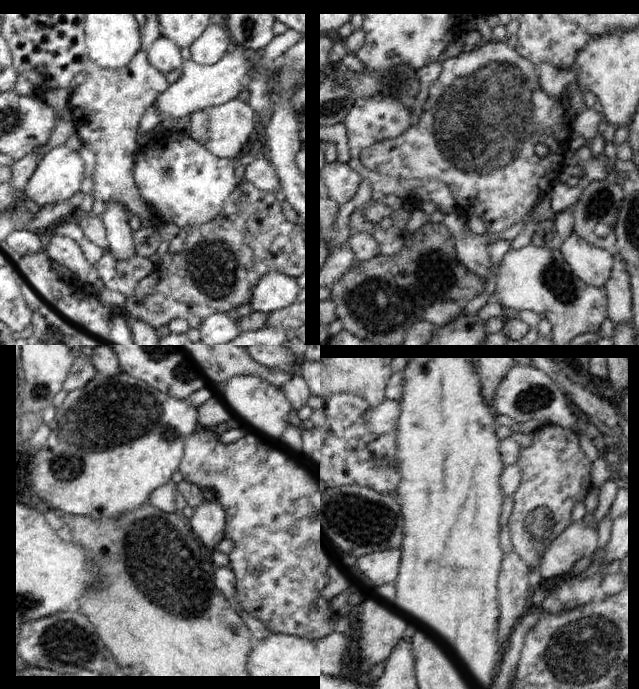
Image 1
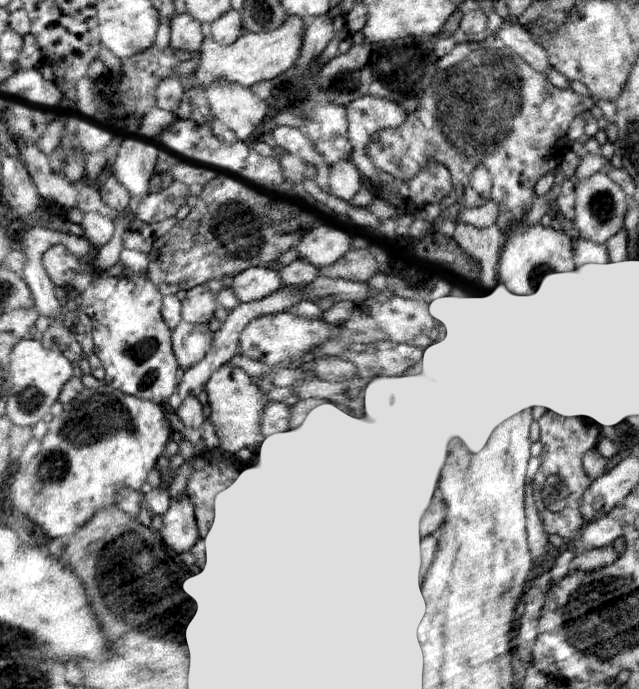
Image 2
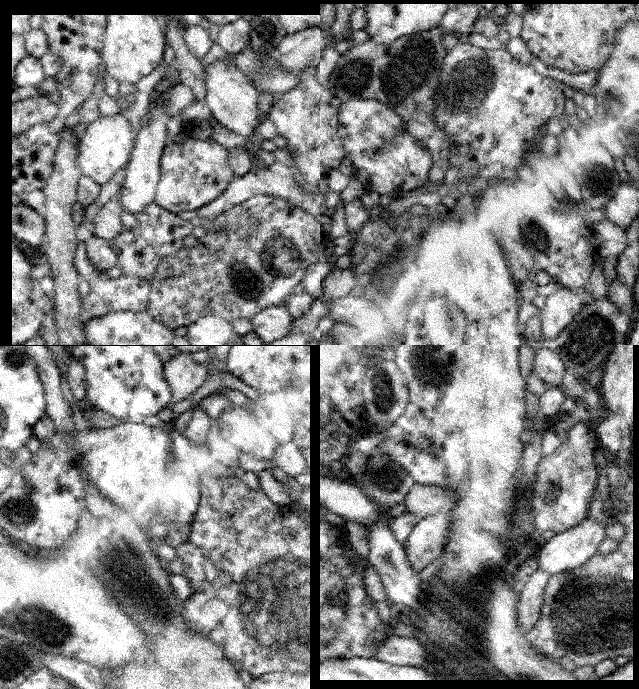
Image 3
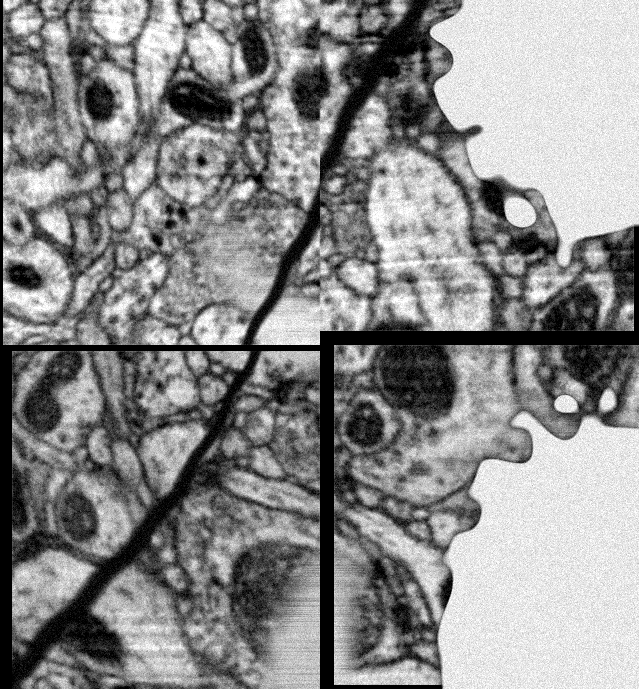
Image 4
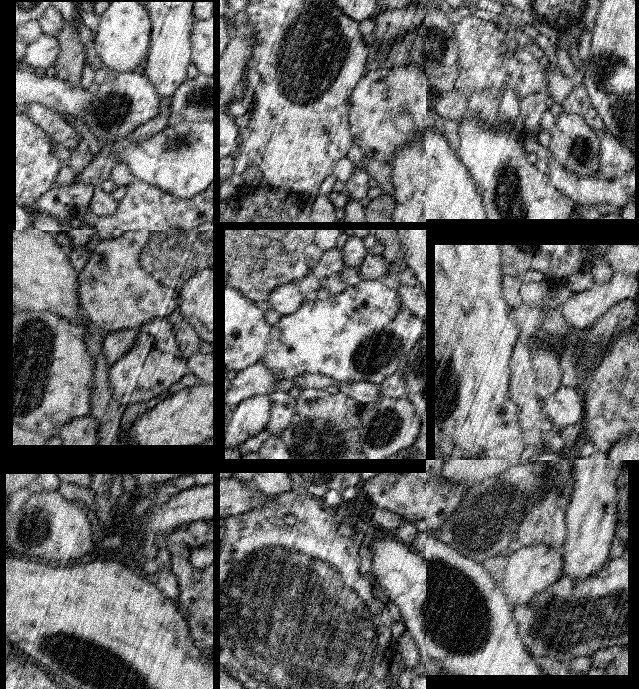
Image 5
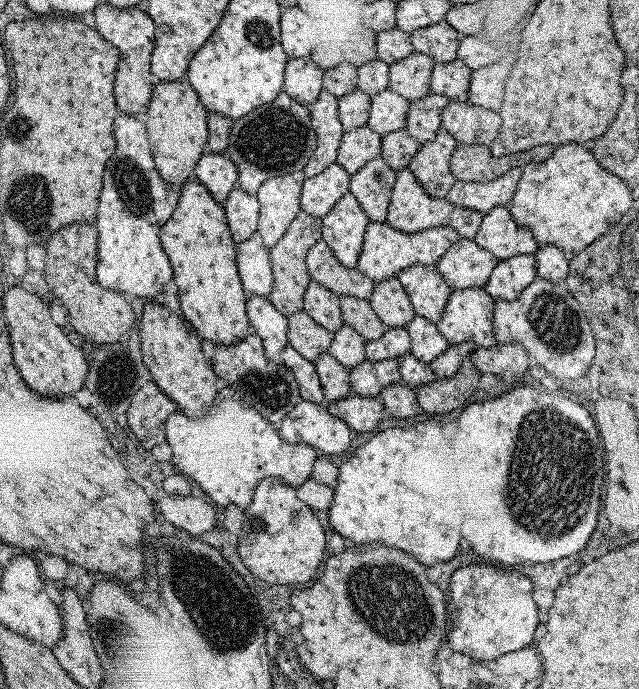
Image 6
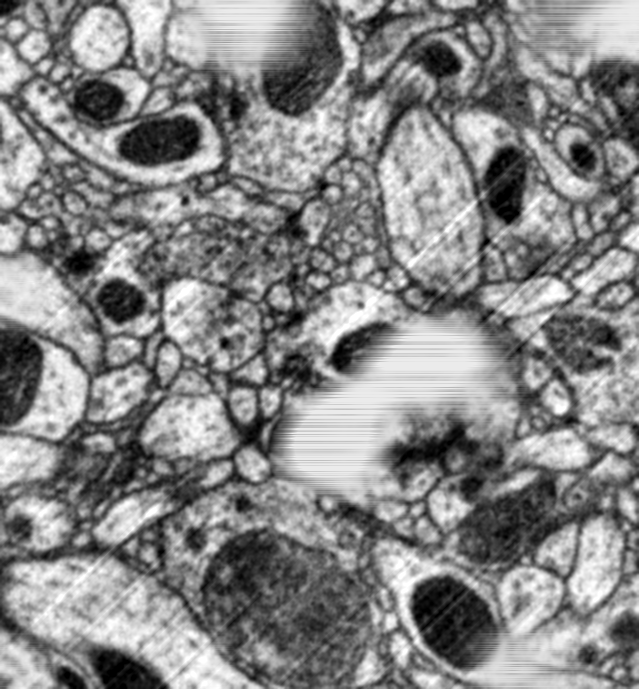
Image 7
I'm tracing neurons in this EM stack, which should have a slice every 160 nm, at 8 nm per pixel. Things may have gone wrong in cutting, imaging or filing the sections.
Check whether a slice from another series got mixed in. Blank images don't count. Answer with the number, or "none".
6

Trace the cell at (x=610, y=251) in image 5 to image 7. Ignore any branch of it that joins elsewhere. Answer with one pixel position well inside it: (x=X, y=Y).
(x=637, y=237)

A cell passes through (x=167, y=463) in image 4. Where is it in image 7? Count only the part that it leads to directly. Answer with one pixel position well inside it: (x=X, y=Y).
(x=183, y=427)

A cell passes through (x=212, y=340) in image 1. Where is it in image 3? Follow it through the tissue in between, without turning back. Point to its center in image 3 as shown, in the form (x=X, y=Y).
(x=273, y=323)

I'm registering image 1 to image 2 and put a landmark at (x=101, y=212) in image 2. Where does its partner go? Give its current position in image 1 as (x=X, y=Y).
(x=74, y=240)

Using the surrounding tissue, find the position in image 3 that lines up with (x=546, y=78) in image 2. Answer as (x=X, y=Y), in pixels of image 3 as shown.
(x=539, y=73)

